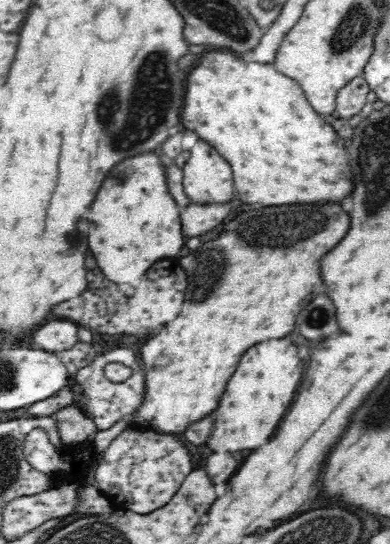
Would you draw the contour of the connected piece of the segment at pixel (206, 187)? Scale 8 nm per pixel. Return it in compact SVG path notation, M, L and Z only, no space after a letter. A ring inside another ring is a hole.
M198 139L197 143L189 151L190 158L181 166L183 172L183 189L186 196L194 204L220 204L230 202L236 198L234 194L235 186L233 181L233 172L230 164L222 158L216 149L212 149L205 140Z

